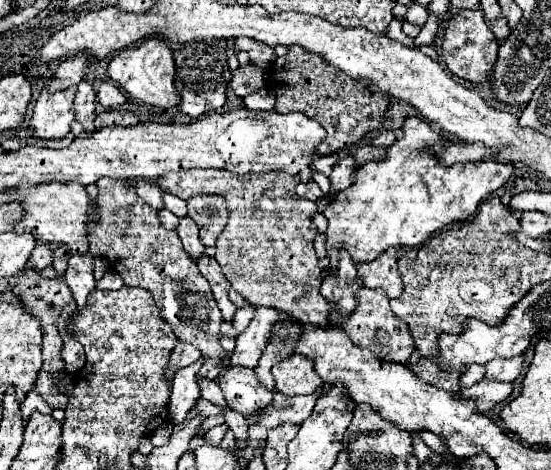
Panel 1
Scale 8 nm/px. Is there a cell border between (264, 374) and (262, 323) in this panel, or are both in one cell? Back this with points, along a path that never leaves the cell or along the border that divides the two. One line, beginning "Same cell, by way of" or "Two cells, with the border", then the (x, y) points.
Two cells, with the border (254, 368), (258, 366), (262, 351), (264, 351), (268, 344), (272, 325), (275, 325), (279, 312)

